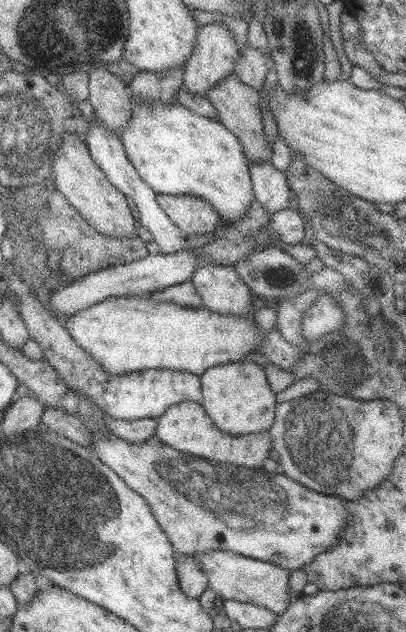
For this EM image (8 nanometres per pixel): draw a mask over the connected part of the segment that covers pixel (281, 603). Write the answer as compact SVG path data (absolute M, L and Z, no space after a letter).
M216 549L207 553L186 555L197 561L208 577L208 587L223 600L235 600L241 603L254 603L260 605L277 615L288 610L291 605L290 574L291 571L250 557L243 557L233 551Z

